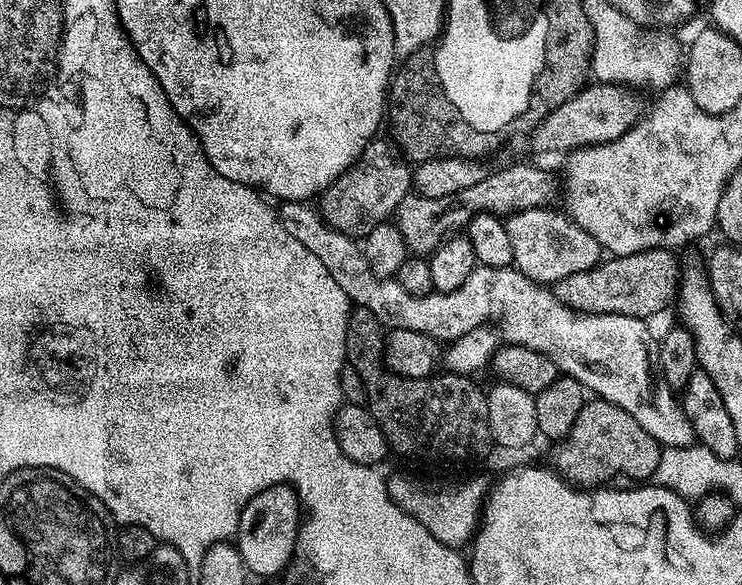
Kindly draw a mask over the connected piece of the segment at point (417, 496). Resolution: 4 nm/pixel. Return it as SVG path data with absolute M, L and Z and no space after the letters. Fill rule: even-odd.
M389 475L387 481L388 493L396 505L418 518L418 522L438 538L438 542L453 546L467 545L471 541L481 523L482 509L490 491L489 481L480 476L472 476L469 480L448 480L437 488L428 488L426 481L407 480L404 476Z

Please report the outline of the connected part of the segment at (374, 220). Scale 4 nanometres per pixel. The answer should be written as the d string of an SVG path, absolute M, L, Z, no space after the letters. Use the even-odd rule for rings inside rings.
M374 138L364 153L325 190L318 200L320 215L334 230L353 238L367 236L374 226L385 223L412 191L412 168L387 139Z

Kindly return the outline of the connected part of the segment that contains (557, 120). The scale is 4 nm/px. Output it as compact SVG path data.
M589 83L574 98L562 102L530 132L532 148L536 152L567 154L575 148L614 142L639 122L646 111L639 91L623 84Z

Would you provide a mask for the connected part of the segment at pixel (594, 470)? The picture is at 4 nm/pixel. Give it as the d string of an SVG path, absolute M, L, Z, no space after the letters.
M599 398L589 399L582 406L574 426L570 426L563 440L555 441L551 467L565 480L582 488L598 488L607 485L615 476L633 476L633 481L644 482L655 475L662 445L622 406Z

